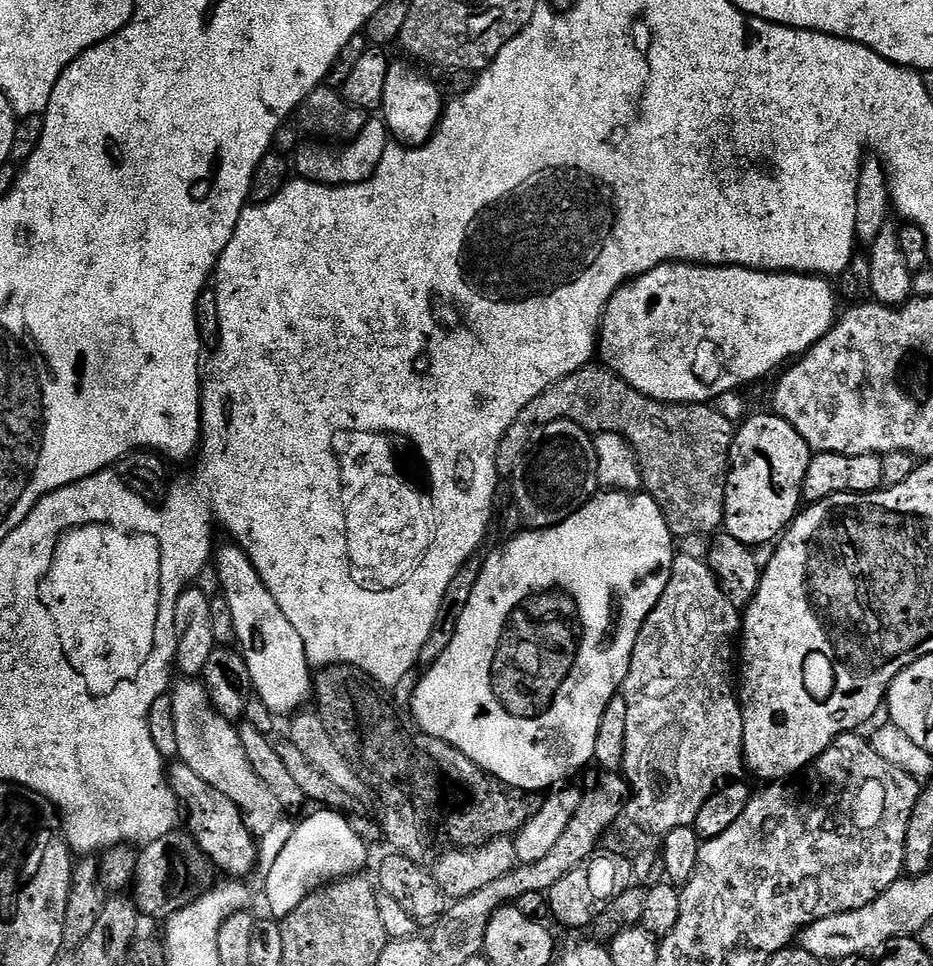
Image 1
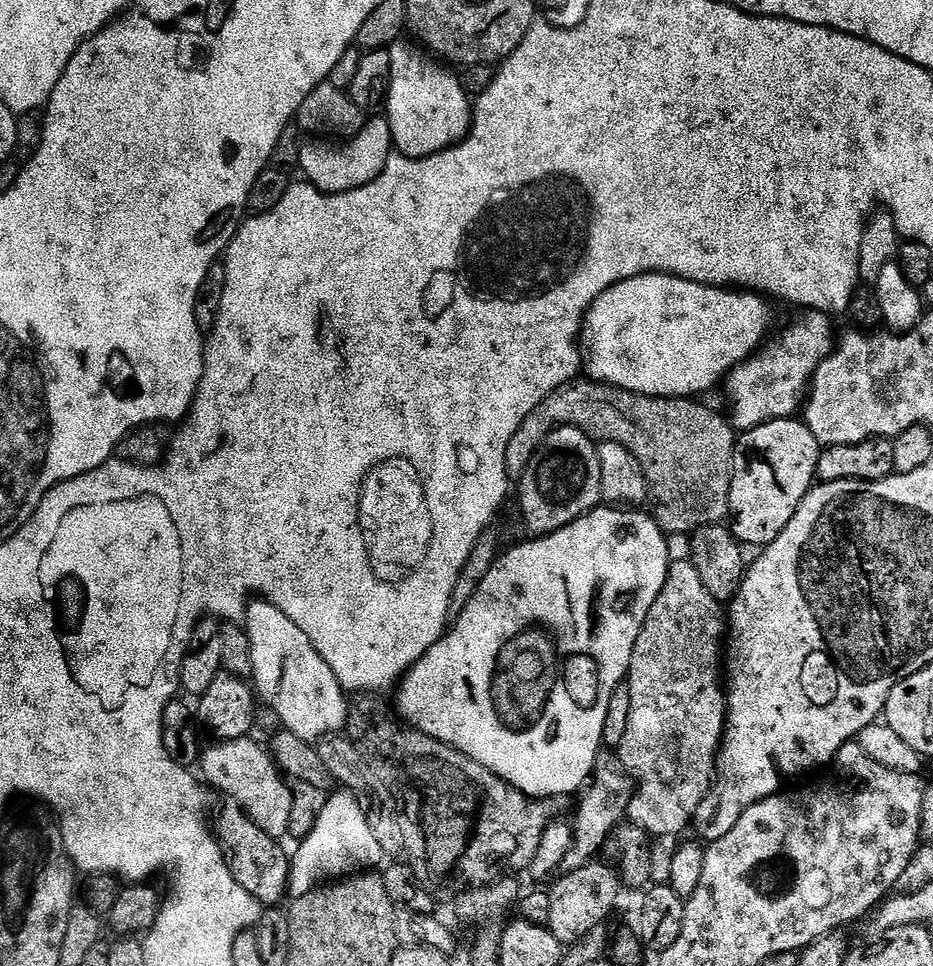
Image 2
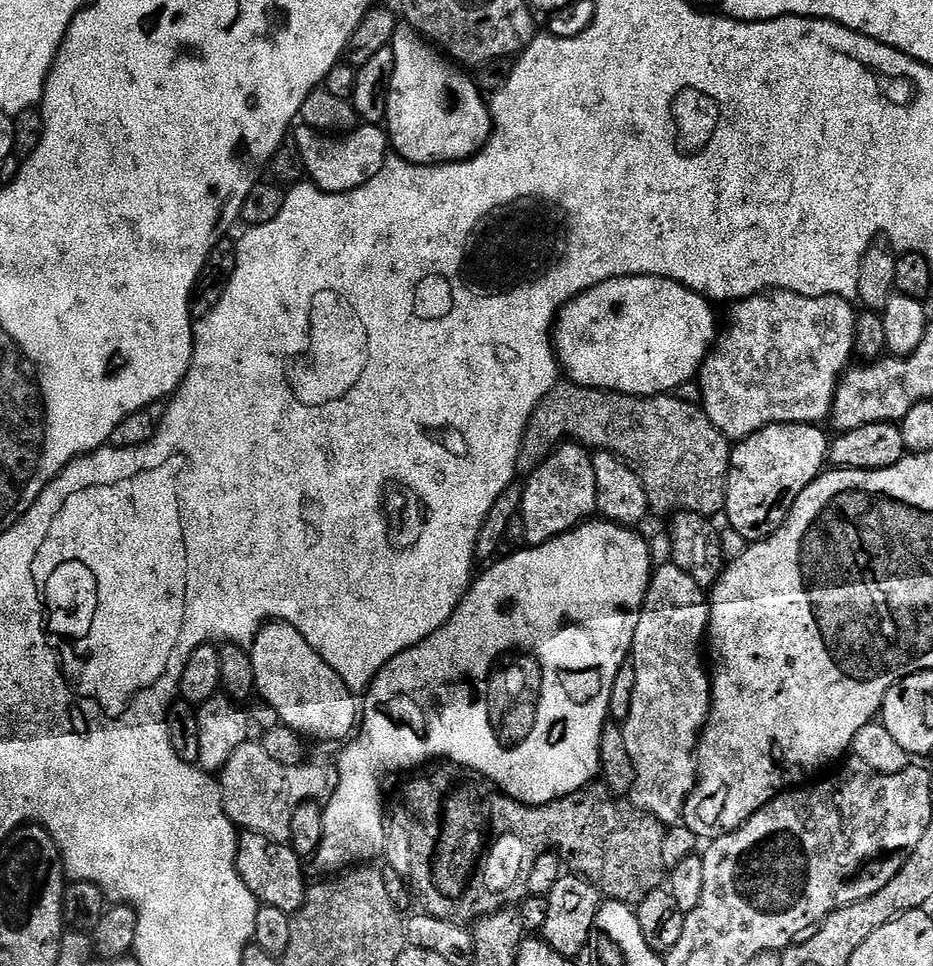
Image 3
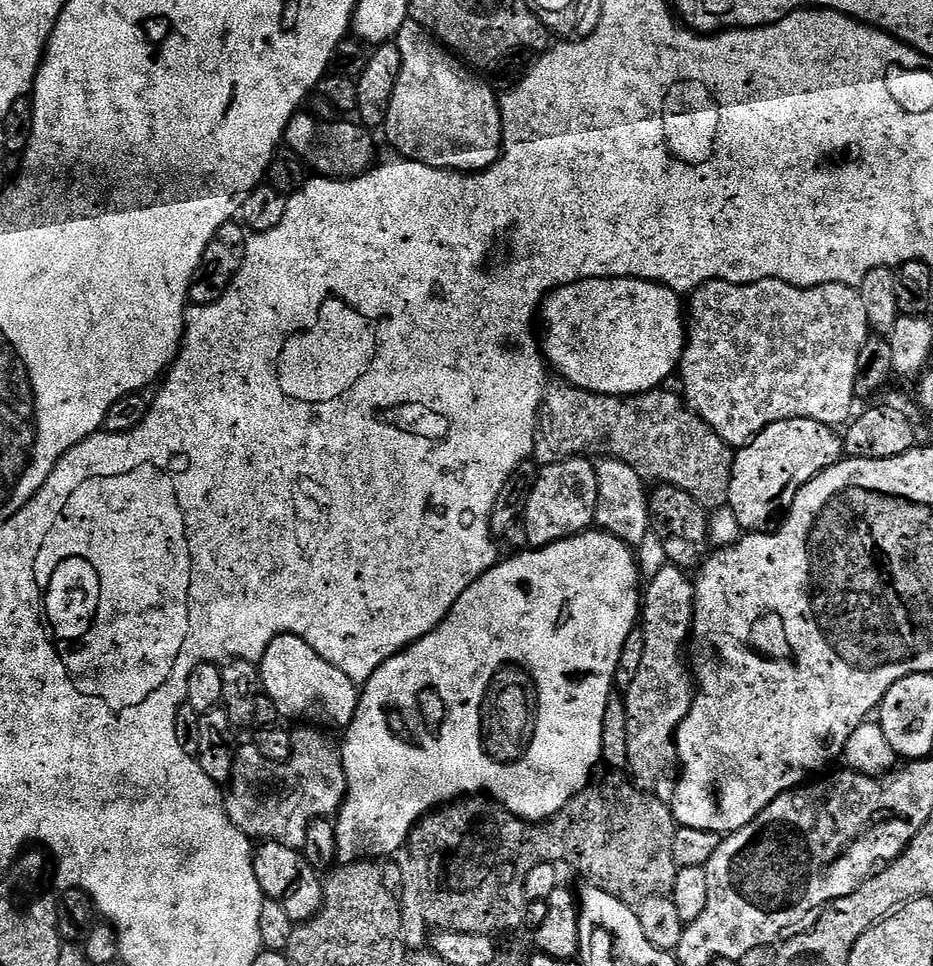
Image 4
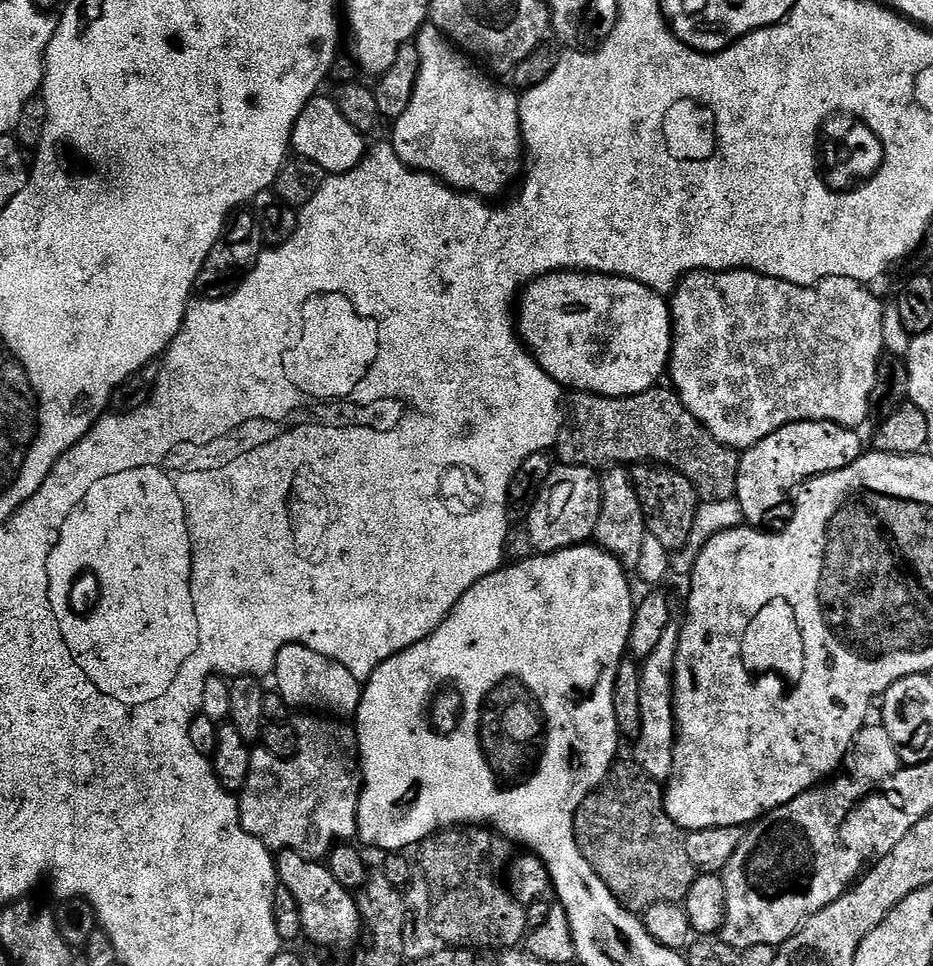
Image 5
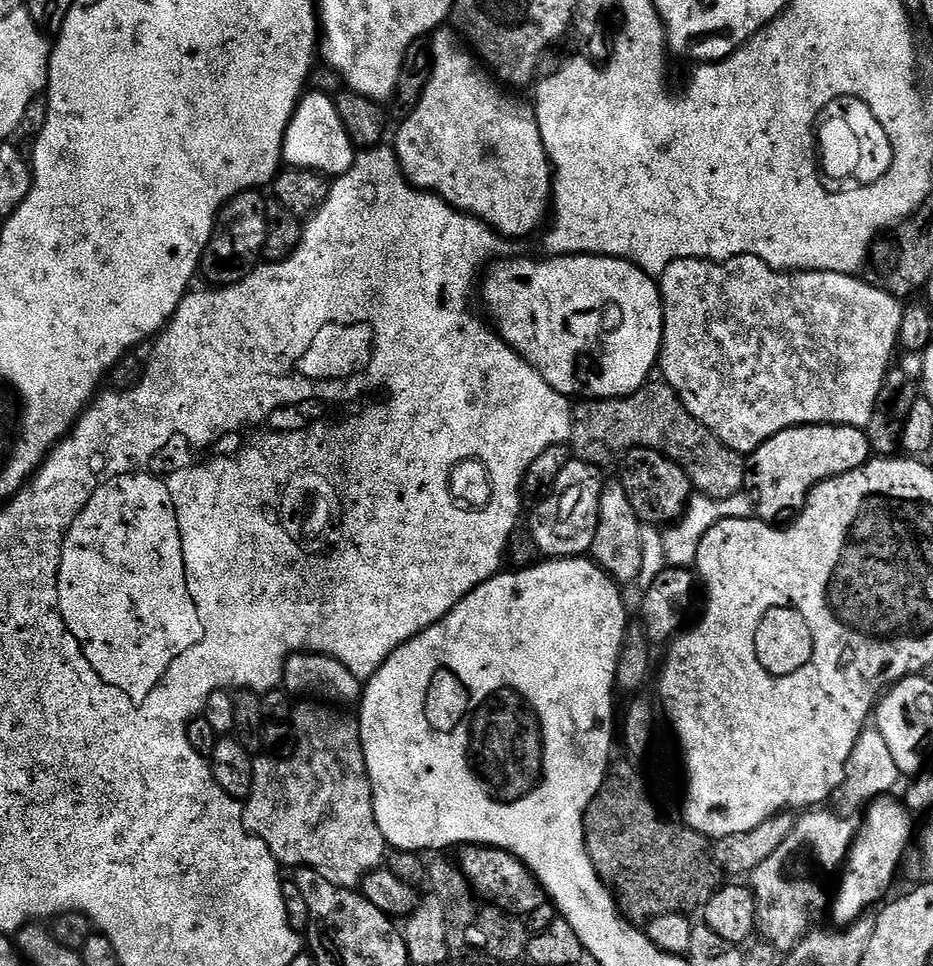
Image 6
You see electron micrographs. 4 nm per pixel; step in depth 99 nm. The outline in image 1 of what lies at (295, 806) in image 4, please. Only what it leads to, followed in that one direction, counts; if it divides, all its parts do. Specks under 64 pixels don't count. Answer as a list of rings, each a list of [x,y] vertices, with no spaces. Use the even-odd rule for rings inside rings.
[[[177,679],[171,689],[170,699],[174,710],[174,726],[178,733],[179,759],[190,766],[190,770],[194,770],[202,782],[210,782],[214,790],[222,790],[230,802],[240,807],[240,813],[253,836],[261,838],[269,833],[274,824],[282,819],[282,807],[278,798],[251,768],[246,750],[240,745],[237,725],[218,714],[199,679]]]

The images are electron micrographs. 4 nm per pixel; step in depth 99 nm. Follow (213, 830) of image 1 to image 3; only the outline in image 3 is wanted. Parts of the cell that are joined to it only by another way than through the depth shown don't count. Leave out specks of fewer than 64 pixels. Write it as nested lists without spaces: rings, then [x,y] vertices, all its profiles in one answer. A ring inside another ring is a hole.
[[[244,832],[236,845],[236,869],[246,882],[250,894],[256,896],[261,905],[277,907],[289,914],[295,914],[308,896],[309,885],[304,884],[302,859],[288,842],[271,840],[253,832]]]

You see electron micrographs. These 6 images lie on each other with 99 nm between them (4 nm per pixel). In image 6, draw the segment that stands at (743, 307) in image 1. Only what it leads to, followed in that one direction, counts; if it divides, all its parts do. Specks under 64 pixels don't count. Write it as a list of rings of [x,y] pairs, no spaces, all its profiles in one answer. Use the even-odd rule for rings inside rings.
[[[548,256],[543,258],[544,260],[516,259],[501,259],[483,273],[482,288],[484,284],[484,304],[489,312],[487,315],[508,346],[517,352],[555,392],[569,398],[580,396],[576,398],[617,400],[620,396],[633,396],[635,392],[641,391],[649,383],[648,375],[654,372],[660,359],[662,330],[664,329],[664,303],[660,301],[659,283],[653,277],[647,276],[638,265],[613,256]]]

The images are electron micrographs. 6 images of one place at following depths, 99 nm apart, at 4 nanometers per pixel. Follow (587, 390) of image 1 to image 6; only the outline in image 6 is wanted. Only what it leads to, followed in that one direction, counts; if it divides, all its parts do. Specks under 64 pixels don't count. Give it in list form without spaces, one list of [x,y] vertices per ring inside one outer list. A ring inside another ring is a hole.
[[[667,383],[657,388],[645,387],[633,396],[617,400],[588,400],[572,409],[571,451],[575,459],[601,462],[612,460],[619,452],[631,448],[653,448],[663,459],[682,466],[693,489],[701,496],[725,500],[745,491],[748,479],[746,460],[741,453],[730,450],[680,400],[680,395]]]

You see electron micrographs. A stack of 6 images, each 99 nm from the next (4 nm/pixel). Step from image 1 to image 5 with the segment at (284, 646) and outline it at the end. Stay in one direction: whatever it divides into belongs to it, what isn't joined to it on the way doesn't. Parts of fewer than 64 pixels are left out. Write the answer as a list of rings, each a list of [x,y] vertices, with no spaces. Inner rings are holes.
[[[288,644],[280,651],[276,659],[274,679],[275,691],[280,693],[289,709],[307,710],[312,714],[331,714],[336,718],[352,718],[360,708],[361,681],[356,680],[354,674],[346,670],[346,666],[301,644]]]

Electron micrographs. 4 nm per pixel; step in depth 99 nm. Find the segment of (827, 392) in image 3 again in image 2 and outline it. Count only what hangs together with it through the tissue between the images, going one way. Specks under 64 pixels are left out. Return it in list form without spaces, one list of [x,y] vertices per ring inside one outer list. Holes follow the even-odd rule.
[[[811,310],[805,311],[801,316],[804,317],[794,321],[785,332],[777,331],[751,358],[743,360],[735,370],[728,373],[726,377],[727,411],[730,413],[730,423],[733,428],[737,430],[757,428],[771,420],[786,420],[797,415],[798,409],[806,399],[812,376],[834,347],[833,317],[826,312]]]

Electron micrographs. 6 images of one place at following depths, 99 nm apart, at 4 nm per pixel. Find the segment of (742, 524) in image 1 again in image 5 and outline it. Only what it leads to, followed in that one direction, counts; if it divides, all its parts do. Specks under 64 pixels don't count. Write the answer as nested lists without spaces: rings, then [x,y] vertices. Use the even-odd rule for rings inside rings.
[[[803,420],[779,428],[774,434],[762,438],[762,442],[747,449],[740,456],[734,497],[742,506],[744,524],[763,525],[763,520],[775,508],[780,508],[787,502],[788,495],[790,500],[793,493],[809,480],[850,466],[865,451],[860,434],[859,431],[844,428],[829,420]]]

